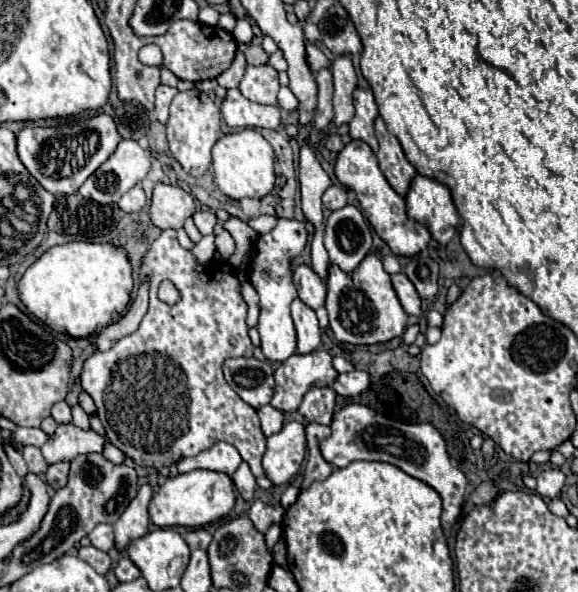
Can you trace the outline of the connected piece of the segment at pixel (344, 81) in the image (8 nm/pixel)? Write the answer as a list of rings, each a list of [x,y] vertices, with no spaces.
[[[340,55],[332,61],[334,75],[334,123],[344,125],[354,117],[352,91],[356,87],[356,71],[350,57]]]

